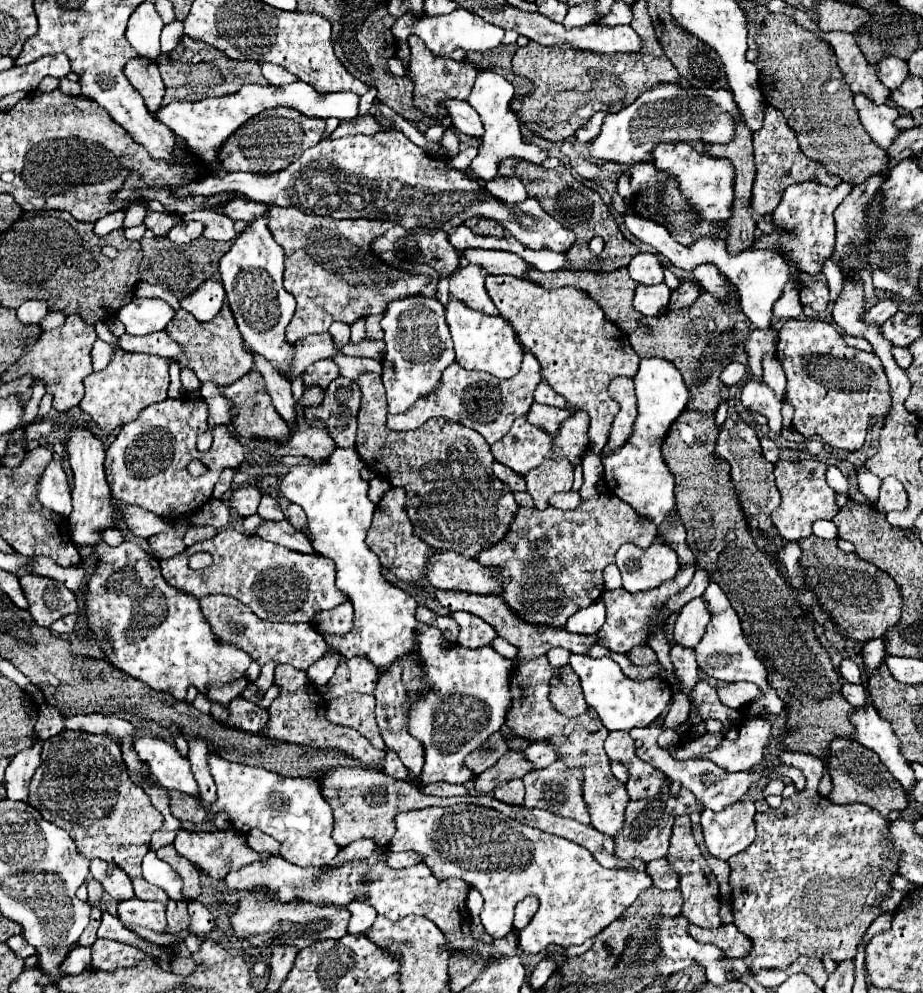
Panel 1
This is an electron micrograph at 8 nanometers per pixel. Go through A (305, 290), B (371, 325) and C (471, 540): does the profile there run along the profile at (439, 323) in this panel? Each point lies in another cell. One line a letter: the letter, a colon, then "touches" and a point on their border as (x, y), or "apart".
A: touches (398, 299)
B: touches (380, 326)
C: touches (385, 393)

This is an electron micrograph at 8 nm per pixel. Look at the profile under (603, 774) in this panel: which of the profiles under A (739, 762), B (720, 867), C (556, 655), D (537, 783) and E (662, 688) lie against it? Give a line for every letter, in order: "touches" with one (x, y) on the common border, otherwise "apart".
A: apart
B: apart
C: touches (548, 661)
D: touches (581, 786)
E: touches (600, 720)

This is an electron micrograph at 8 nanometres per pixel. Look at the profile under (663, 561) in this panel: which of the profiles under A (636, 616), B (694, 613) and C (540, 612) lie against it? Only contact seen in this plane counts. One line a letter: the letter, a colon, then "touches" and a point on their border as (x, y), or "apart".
A: touches (651, 588)
B: apart
C: touches (632, 544)

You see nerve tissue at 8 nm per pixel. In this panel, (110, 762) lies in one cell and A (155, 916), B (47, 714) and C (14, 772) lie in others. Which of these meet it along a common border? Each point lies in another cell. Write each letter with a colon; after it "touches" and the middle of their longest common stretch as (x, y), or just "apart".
A: touches (151, 900)
B: touches (53, 736)
C: touches (34, 771)

